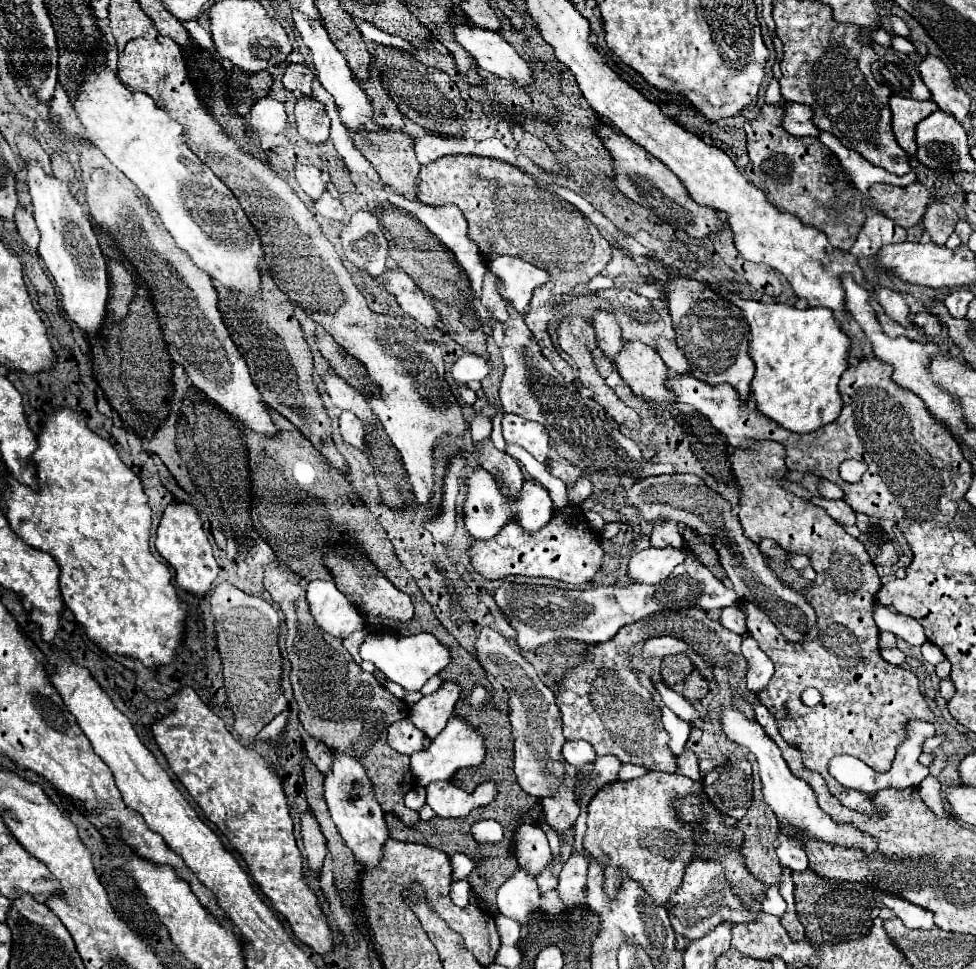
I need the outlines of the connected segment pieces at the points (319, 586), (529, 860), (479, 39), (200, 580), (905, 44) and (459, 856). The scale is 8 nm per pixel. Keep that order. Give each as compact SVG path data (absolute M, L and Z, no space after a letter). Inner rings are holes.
M310 581L308 603L316 625L340 639L364 629L362 615L352 607L352 603L348 603L348 599L344 599L332 581Z
M524 823L516 831L516 859L518 863L524 863L532 875L538 875L548 861L552 859L548 839L544 831L536 823Z
M462 23L452 29L454 39L470 53L476 65L492 75L512 79L516 83L532 83L532 71L528 63L516 55L514 47L508 45L500 33Z
M174 501L166 507L166 511L160 519L160 525L158 525L154 545L156 545L156 551L176 569L176 583L182 589L186 589L194 595L204 595L206 591L210 591L212 581L216 579L220 567L212 555L212 547L210 547L208 537L202 529L198 511L190 503Z
M892 35L892 49L898 51L898 53L906 53L906 55L916 53L916 47L908 39L904 39L900 35Z
M456 853L450 857L452 861L452 877L458 881L458 879L466 879L476 867L478 867L478 861L470 859L468 855L464 853Z

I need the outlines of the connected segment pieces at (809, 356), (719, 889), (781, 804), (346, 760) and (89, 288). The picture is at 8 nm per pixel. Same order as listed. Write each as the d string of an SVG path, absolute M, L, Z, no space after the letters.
M736 299L750 325L748 355L756 363L752 393L756 411L780 427L804 435L838 419L842 395L838 381L848 367L850 341L826 307L796 309L782 303Z
M696 855L696 859L692 859L692 863L686 865L678 891L674 891L674 895L668 901L668 915L674 931L694 941L700 939L700 935L712 931L712 927L716 927L722 921L748 923L748 909L732 893L734 891L724 877L722 861L716 857Z
M724 707L724 709L720 709L720 723L722 723L724 735L730 741L746 747L756 757L758 769L760 769L760 779L762 779L764 801L776 813L780 823L792 823L798 829L802 829L804 835L808 835L812 839L824 839L824 841L830 841L830 843L858 845L866 853L872 853L876 849L876 841L870 839L870 835L864 835L862 831L856 831L852 825L838 825L828 815L824 815L824 811L820 811L808 783L804 783L802 779L796 779L792 775L792 771L788 771L788 765L784 763L784 759L780 755L780 749L776 747L776 743L772 739L768 739L768 735L764 735L764 729L756 721L750 721L736 707Z
M332 751L332 767L324 775L324 799L330 807L332 821L336 823L342 839L354 853L356 861L362 867L372 867L380 863L382 845L388 839L388 827L384 823L384 811L374 797L372 783L366 775L366 769L356 759Z
M26 161L26 185L32 197L34 219L42 235L38 253L62 293L62 307L66 315L86 331L86 335L96 337L106 317L108 273L106 259L86 217L86 207L76 199L76 195L72 195L68 183L54 175L46 175L36 161Z

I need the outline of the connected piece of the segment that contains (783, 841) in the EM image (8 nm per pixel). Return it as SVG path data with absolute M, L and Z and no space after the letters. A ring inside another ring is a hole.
M780 831L776 833L776 837L778 837L778 849L776 849L776 853L780 857L780 865L786 867L786 869L790 869L792 873L808 869L804 845L798 839L788 839L788 835L780 835Z

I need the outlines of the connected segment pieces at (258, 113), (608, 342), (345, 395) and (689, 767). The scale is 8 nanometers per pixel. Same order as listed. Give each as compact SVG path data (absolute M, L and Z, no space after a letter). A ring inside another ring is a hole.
M262 97L250 109L250 125L256 131L270 131L276 133L282 129L282 117L286 117L284 105L274 97Z
M596 309L592 315L592 325L596 331L596 343L598 349L608 357L614 359L616 351L620 351L620 325L618 319L612 311L606 309Z
M326 371L322 375L322 381L324 381L324 387L326 387L326 393L330 395L332 403L338 409L348 409L366 423L376 421L376 415L372 415L372 411L368 411L368 403L364 403L364 397L354 387L350 387L344 379L340 379L336 373Z
M684 751L684 753L678 757L678 769L676 774L686 775L686 777L690 777L692 781L700 781L700 773L698 773L698 757L696 757L696 753Z

